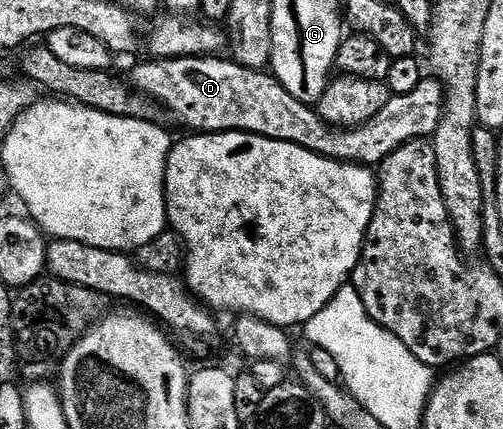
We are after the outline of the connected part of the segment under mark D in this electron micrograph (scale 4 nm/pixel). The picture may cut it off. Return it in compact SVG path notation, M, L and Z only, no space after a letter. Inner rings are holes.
M224 56L151 61L133 68L131 85L157 107L165 106L182 125L189 126L189 131L221 134L223 130L241 130L261 134L298 144L315 154L337 158L339 162L355 162L369 168L379 167L402 144L435 134L444 111L443 86L435 80L423 80L409 95L389 97L386 108L366 120L366 124L351 128L330 126L313 107L302 104L302 100L294 100L280 81L264 70L239 66Z

